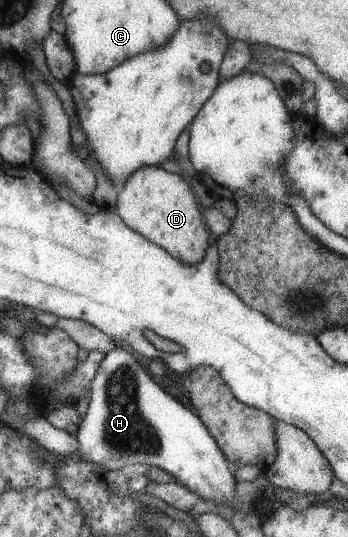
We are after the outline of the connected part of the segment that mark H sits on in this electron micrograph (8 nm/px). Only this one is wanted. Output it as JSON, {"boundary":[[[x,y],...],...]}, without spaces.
{"boundary":[[[117,345],[105,353],[89,387],[89,402],[85,414],[82,415],[79,422],[76,435],[78,443],[76,454],[82,460],[86,460],[87,463],[95,463],[98,470],[100,467],[103,467],[103,470],[121,470],[125,465],[145,463],[145,465],[169,473],[185,489],[198,494],[204,501],[231,507],[231,503],[219,503],[219,501],[233,499],[235,481],[227,469],[227,461],[221,453],[221,448],[217,447],[213,441],[214,436],[207,433],[205,424],[199,421],[199,417],[191,409],[183,407],[177,399],[173,399],[169,393],[165,393],[155,381],[151,381],[149,373],[143,371],[141,365],[125,349],[119,349],[119,345]]]}

